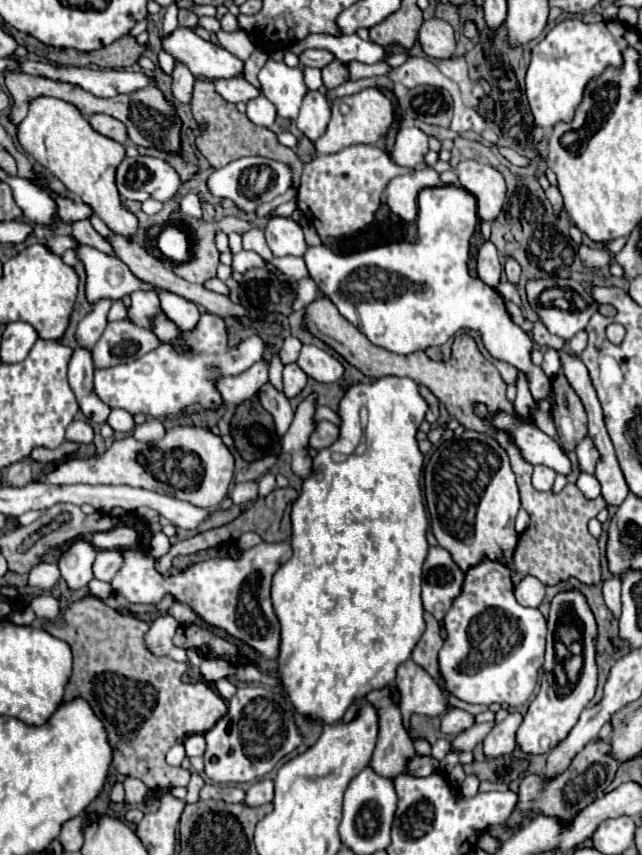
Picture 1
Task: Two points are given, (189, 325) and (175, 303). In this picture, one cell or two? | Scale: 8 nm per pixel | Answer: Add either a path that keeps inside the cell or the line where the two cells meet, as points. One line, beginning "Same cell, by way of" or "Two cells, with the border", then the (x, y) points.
Same cell, by way of (182, 314)

